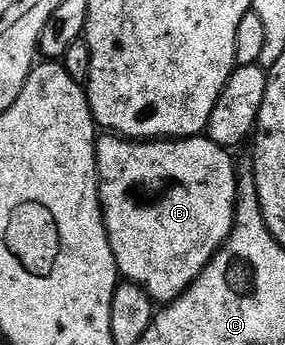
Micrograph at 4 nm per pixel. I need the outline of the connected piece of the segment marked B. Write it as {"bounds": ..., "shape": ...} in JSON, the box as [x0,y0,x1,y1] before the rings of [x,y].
{"bounds":[97,132,239,304],"shape":[[[105,132],[97,139],[97,177],[101,184],[101,212],[105,215],[105,227],[109,233],[109,243],[117,261],[117,268],[122,279],[141,286],[157,304],[170,304],[184,294],[201,273],[205,266],[217,255],[233,231],[233,217],[237,211],[237,179],[239,170],[233,167],[233,158],[226,147],[215,144],[207,136],[183,138],[180,140],[130,140],[112,132]]]}

